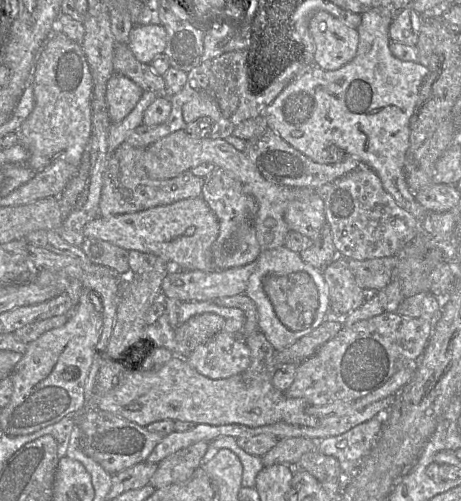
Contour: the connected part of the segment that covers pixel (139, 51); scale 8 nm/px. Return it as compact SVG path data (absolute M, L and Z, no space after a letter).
M134 25L127 46L141 63L150 64L166 47L166 30L159 25Z

